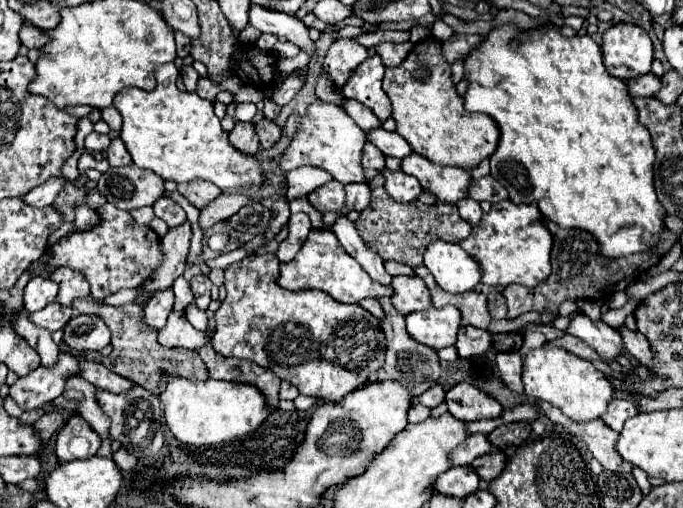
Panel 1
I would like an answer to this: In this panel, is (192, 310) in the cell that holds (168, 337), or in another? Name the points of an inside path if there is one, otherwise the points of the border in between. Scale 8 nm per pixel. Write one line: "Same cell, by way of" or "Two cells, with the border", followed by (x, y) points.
Two cells, with the border (184, 312), (187, 321), (189, 321), (189, 323), (191, 323), (191, 325), (195, 329), (205, 332)

